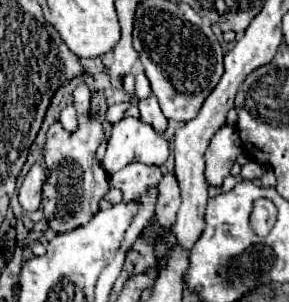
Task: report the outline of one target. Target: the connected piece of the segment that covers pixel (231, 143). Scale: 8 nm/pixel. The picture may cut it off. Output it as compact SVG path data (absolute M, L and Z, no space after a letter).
M220 127L208 149L206 149L206 183L212 187L220 187L222 181L230 175L230 167L236 163L238 155L242 153L242 143L234 127Z

